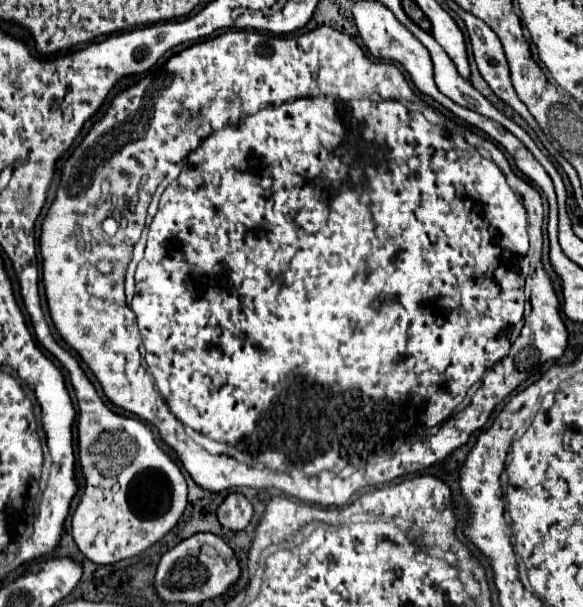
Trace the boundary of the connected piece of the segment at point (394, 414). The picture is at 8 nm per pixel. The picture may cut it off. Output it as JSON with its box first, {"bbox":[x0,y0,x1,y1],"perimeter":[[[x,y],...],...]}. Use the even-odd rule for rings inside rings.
{"bbox":[39,26,567,506],"perimeter":[[[321,26],[321,28],[315,28],[315,30],[311,30],[311,32],[305,32],[305,34],[301,34],[301,36],[269,36],[269,34],[259,34],[259,32],[225,32],[225,34],[221,34],[221,36],[215,36],[215,38],[211,38],[211,40],[207,40],[207,42],[199,42],[199,44],[195,44],[195,46],[191,46],[191,48],[187,48],[187,50],[183,50],[183,52],[179,52],[179,54],[175,54],[175,56],[171,56],[171,58],[169,58],[169,60],[167,60],[167,62],[165,62],[165,64],[163,64],[163,66],[161,66],[161,68],[155,68],[155,70],[151,70],[151,72],[149,72],[149,74],[145,74],[145,76],[143,76],[143,78],[141,78],[141,80],[139,80],[139,82],[137,82],[137,84],[135,84],[135,86],[129,86],[129,88],[127,88],[127,90],[123,90],[123,92],[119,92],[119,94],[117,94],[117,96],[115,96],[115,98],[113,98],[113,102],[111,102],[111,106],[109,106],[109,110],[107,110],[107,112],[105,112],[105,116],[103,116],[103,118],[101,118],[101,120],[99,120],[99,122],[95,122],[95,124],[93,124],[93,126],[91,126],[91,130],[89,130],[89,134],[87,134],[87,136],[85,136],[85,138],[83,138],[83,142],[81,142],[81,144],[79,144],[79,148],[77,148],[77,150],[75,150],[75,152],[73,152],[73,154],[71,154],[71,158],[69,158],[69,160],[67,160],[67,162],[65,162],[65,166],[63,166],[63,176],[61,176],[61,186],[59,186],[59,190],[57,190],[57,196],[55,196],[55,200],[53,200],[53,204],[51,204],[51,208],[49,208],[49,212],[47,212],[47,216],[45,216],[45,220],[43,220],[43,226],[41,226],[41,242],[39,242],[39,244],[41,244],[41,256],[43,256],[43,284],[45,284],[45,296],[47,296],[47,304],[49,304],[49,312],[51,312],[51,320],[53,320],[53,324],[55,324],[55,328],[57,328],[57,332],[59,332],[59,336],[61,336],[61,338],[63,338],[63,340],[65,340],[65,342],[67,342],[67,344],[69,344],[69,346],[71,346],[71,348],[73,348],[73,350],[75,350],[75,352],[77,352],[77,354],[79,354],[79,356],[81,356],[81,358],[83,358],[83,362],[85,362],[85,364],[87,364],[87,366],[89,366],[89,368],[91,368],[91,370],[93,370],[93,374],[95,374],[95,378],[97,378],[97,380],[99,380],[99,384],[101,384],[101,388],[103,388],[103,392],[105,392],[105,396],[107,396],[107,398],[109,398],[109,400],[111,400],[111,402],[113,402],[113,404],[115,404],[115,406],[117,406],[117,408],[123,408],[123,410],[127,410],[127,412],[131,412],[131,414],[135,414],[135,416],[137,416],[137,418],[141,418],[141,420],[143,420],[143,422],[147,422],[147,424],[151,424],[151,426],[155,426],[155,428],[157,428],[157,430],[159,430],[159,436],[161,436],[161,440],[163,440],[163,442],[165,442],[165,444],[167,444],[167,446],[169,446],[169,448],[171,448],[171,450],[173,450],[173,452],[175,452],[175,454],[177,454],[177,458],[179,458],[179,460],[181,460],[181,462],[183,462],[183,466],[185,466],[185,470],[187,470],[187,472],[189,472],[189,476],[191,476],[191,478],[193,478],[193,480],[195,480],[195,484],[197,484],[197,486],[201,486],[201,488],[203,488],[203,490],[209,490],[209,492],[223,492],[223,490],[229,490],[229,488],[239,488],[239,486],[247,486],[247,488],[279,488],[279,490],[281,490],[281,492],[285,492],[285,494],[291,494],[291,496],[297,496],[297,498],[301,498],[301,500],[305,500],[305,502],[315,502],[315,504],[323,504],[323,506],[344,506],[344,505],[346,505],[346,504],[349,504],[349,502],[350,502],[350,500],[351,500],[351,497],[352,497],[352,496],[353,496],[353,494],[354,494],[354,493],[355,493],[355,492],[357,492],[357,490],[361,490],[361,489],[363,489],[363,488],[366,488],[366,487],[372,487],[372,486],[377,486],[377,484],[387,484],[387,482],[391,482],[391,480],[395,480],[395,478],[399,478],[399,476],[405,476],[405,474],[415,474],[415,472],[419,472],[419,470],[425,470],[425,468],[429,468],[429,466],[433,466],[433,464],[435,464],[435,462],[439,462],[439,460],[445,460],[445,458],[447,458],[447,456],[449,456],[449,454],[451,454],[451,452],[453,452],[453,450],[457,450],[457,448],[459,448],[459,446],[463,446],[463,444],[465,444],[465,442],[467,442],[467,440],[469,440],[469,436],[471,436],[471,434],[473,434],[473,432],[475,432],[475,430],[479,430],[479,428],[483,428],[483,424],[485,424],[485,422],[487,422],[487,420],[489,420],[489,416],[491,416],[491,412],[493,412],[493,408],[495,408],[495,406],[497,406],[497,404],[499,404],[499,402],[501,402],[501,400],[503,400],[503,398],[507,398],[507,396],[509,396],[509,394],[511,394],[511,392],[513,392],[513,390],[515,390],[515,388],[517,388],[517,386],[519,386],[519,384],[521,384],[521,382],[523,382],[523,380],[527,380],[527,378],[529,378],[529,376],[531,376],[531,372],[533,372],[533,370],[535,370],[535,368],[537,368],[537,366],[541,366],[541,364],[543,364],[543,362],[547,362],[547,360],[557,360],[557,358],[561,358],[561,356],[563,356],[563,352],[565,352],[565,346],[567,346],[567,328],[565,328],[565,324],[563,324],[563,320],[561,320],[561,316],[559,316],[559,300],[557,300],[557,294],[555,294],[555,288],[553,288],[553,286],[551,286],[551,278],[549,278],[549,274],[547,274],[547,272],[545,272],[545,270],[543,270],[543,262],[541,262],[541,244],[543,244],[543,234],[541,234],[541,226],[543,226],[543,204],[541,204],[541,196],[539,196],[539,192],[537,192],[537,190],[535,190],[535,188],[533,188],[533,186],[529,186],[529,184],[527,184],[527,182],[525,182],[525,180],[521,180],[521,178],[519,178],[519,176],[515,176],[515,172],[513,172],[513,170],[511,170],[511,166],[509,166],[509,162],[507,162],[507,158],[505,158],[505,154],[503,154],[503,152],[501,152],[501,150],[499,150],[499,148],[497,148],[497,146],[495,146],[495,144],[493,144],[493,142],[491,142],[491,140],[487,140],[487,138],[483,138],[483,136],[477,136],[477,134],[475,134],[475,132],[471,132],[471,130],[465,130],[465,134],[463,134],[463,136],[465,136],[465,138],[463,138],[463,136],[457,136],[457,134],[455,134],[455,138],[451,138],[451,136],[449,136],[449,134],[447,134],[447,132],[445,132],[445,128],[437,128],[437,126],[435,126],[435,124],[431,124],[431,122],[427,122],[427,120],[425,120],[425,116],[423,116],[423,114],[419,114],[419,112],[411,112],[411,110],[407,110],[407,108],[405,108],[405,106],[403,106],[403,104],[399,104],[399,102],[397,102],[397,100],[407,100],[407,102],[419,102],[419,98],[417,98],[417,96],[415,96],[415,94],[413,94],[413,90],[411,90],[411,88],[409,88],[409,84],[407,84],[407,80],[405,80],[405,76],[403,76],[403,74],[401,74],[401,70],[399,70],[399,68],[397,68],[397,66],[395,66],[395,64],[391,64],[391,62],[371,62],[371,60],[369,60],[369,58],[367,58],[367,56],[365,56],[365,52],[363,52],[363,48],[361,48],[361,46],[357,46],[357,42],[355,42],[355,40],[353,40],[353,38],[349,38],[349,36],[347,36],[347,34],[341,34],[341,32],[337,32],[337,30],[333,30],[333,28],[329,28],[329,26]],[[241,116],[243,116],[243,120],[245,120],[245,124],[237,124],[237,122],[239,122],[239,118],[241,118]],[[343,120],[349,120],[349,132],[347,132],[347,128],[345,128],[345,124],[343,124]],[[473,146],[481,146],[481,150],[487,150],[487,152],[489,152],[489,156],[491,156],[491,160],[493,160],[493,162],[495,162],[495,164],[497,164],[497,166],[499,166],[499,168],[501,168],[501,170],[503,170],[503,172],[501,172],[501,170],[499,170],[499,168],[497,168],[497,166],[495,166],[495,164],[493,164],[493,162],[491,162],[491,160],[489,160],[489,158],[483,158],[483,156],[481,156],[481,154],[479,154],[479,152],[477,152],[477,150],[475,150],[475,148],[473,148]],[[175,164],[178,164],[178,176],[179,176],[179,178],[177,178],[177,180],[175,180],[175,182],[173,182],[173,184],[170,184],[170,181],[162,181],[162,182],[161,182],[161,180],[163,180],[163,178],[165,178],[165,176],[167,176],[167,172],[169,172],[169,169],[170,169],[170,168],[174,168],[174,167],[175,167]],[[297,176],[305,176],[305,184],[297,184]],[[103,180],[109,180],[109,182],[111,182],[111,194],[113,194],[113,196],[117,196],[117,200],[119,200],[119,202],[123,202],[123,204],[125,204],[125,202],[127,202],[127,204],[129,204],[129,210],[127,210],[127,214],[125,214],[125,216],[127,216],[127,224],[129,224],[129,220],[131,220],[131,218],[135,218],[135,220],[137,220],[137,218],[141,218],[141,216],[145,216],[145,214],[147,214],[147,217],[154,217],[154,216],[155,216],[155,218],[153,218],[153,224],[151,224],[151,228],[149,228],[149,225],[150,225],[150,223],[151,223],[151,220],[148,220],[148,221],[147,221],[147,222],[148,222],[148,224],[147,224],[147,225],[146,225],[146,226],[145,226],[145,229],[144,229],[144,230],[143,230],[143,232],[142,232],[142,234],[141,234],[141,237],[140,237],[140,239],[139,239],[139,241],[141,241],[141,243],[136,243],[136,245],[135,245],[135,246],[134,246],[134,250],[133,250],[133,244],[135,244],[135,242],[137,242],[137,238],[131,238],[131,236],[133,236],[133,232],[135,232],[135,228],[131,228],[131,226],[127,226],[127,228],[121,228],[121,230],[119,230],[119,234],[121,234],[121,238],[107,238],[107,234],[105,234],[105,232],[103,232],[103,228],[101,228],[101,222],[103,222],[103,220],[105,220],[105,218],[106,218],[106,217],[107,217],[107,215],[108,215],[108,213],[110,213],[110,212],[111,212],[111,205],[112,205],[112,204],[111,204],[111,201],[110,201],[110,202],[107,202],[107,201],[104,201],[104,202],[103,202],[103,203],[102,203],[102,204],[101,204],[101,205],[100,205],[100,201],[101,201],[101,184],[103,184]],[[525,252],[527,252],[527,255],[526,255],[526,256],[527,256],[527,258],[528,258],[528,259],[529,259],[529,262],[530,262],[530,268],[531,268],[531,272],[530,272],[530,274],[529,274],[529,275],[528,275],[528,276],[527,276],[527,277],[526,277],[526,279],[525,279],[525,268],[523,268],[523,266],[525,266]],[[99,260],[109,260],[109,262],[113,262],[113,272],[111,272],[111,274],[101,274],[101,272],[97,272],[97,268],[95,268],[95,264],[97,264],[97,262],[99,262]],[[523,284],[525,284],[525,289],[524,289],[524,293],[525,293],[525,294],[527,294],[527,295],[528,295],[528,300],[529,300],[529,301],[530,301],[530,304],[531,304],[531,313],[530,313],[530,315],[529,315],[529,320],[525,320],[525,324],[523,324],[523,328],[521,328],[521,332],[519,332],[519,336],[517,336],[517,340],[515,340],[515,342],[513,342],[513,348],[511,348],[511,352],[509,352],[509,330],[511,330],[511,324],[517,324],[517,322],[521,322],[521,320],[523,320],[523,304],[525,304],[525,296],[523,296]],[[477,380],[479,380],[479,384],[477,384],[477,386],[475,386],[475,388],[473,388],[473,392],[471,392],[471,394],[473,394],[473,396],[471,396],[471,398],[469,398],[469,404],[465,404],[465,406],[463,406],[463,408],[457,408],[457,404],[461,404],[461,400],[463,400],[463,398],[465,398],[465,394],[467,394],[467,390],[469,390],[469,388],[471,388],[471,386],[473,386],[473,384],[475,384],[475,382],[477,382]],[[429,428],[437,428],[437,436],[425,436],[425,434],[427,434],[427,432],[429,432]],[[206,436],[207,436],[207,438],[213,438],[213,440],[217,440],[217,442],[222,442],[222,443],[226,443],[226,444],[229,444],[229,445],[231,445],[231,446],[235,446],[235,448],[237,448],[237,450],[241,450],[241,453],[243,453],[243,454],[247,454],[247,456],[251,456],[251,458],[250,458],[250,457],[244,457],[244,459],[243,459],[243,460],[240,460],[240,461],[239,461],[239,462],[238,462],[238,461],[237,461],[237,460],[235,460],[235,458],[231,458],[231,456],[225,456],[225,454],[209,454],[209,452],[207,452],[207,450],[205,450],[205,448],[201,448],[201,446],[199,446],[199,444],[200,444],[200,443],[201,443],[201,444],[202,444],[202,442],[200,442],[200,441],[201,441],[201,438],[202,438],[202,437],[206,437]],[[275,454],[279,454],[279,460],[281,460],[281,462],[291,462],[291,460],[299,460],[299,462],[305,462],[305,466],[309,466],[309,468],[313,468],[313,466],[317,466],[317,468],[313,468],[313,470],[315,470],[315,472],[313,472],[313,474],[311,474],[311,470],[291,470],[291,472],[275,472],[275,470],[279,470],[279,462],[275,462],[275,460],[277,460],[277,458],[275,458]]]}

